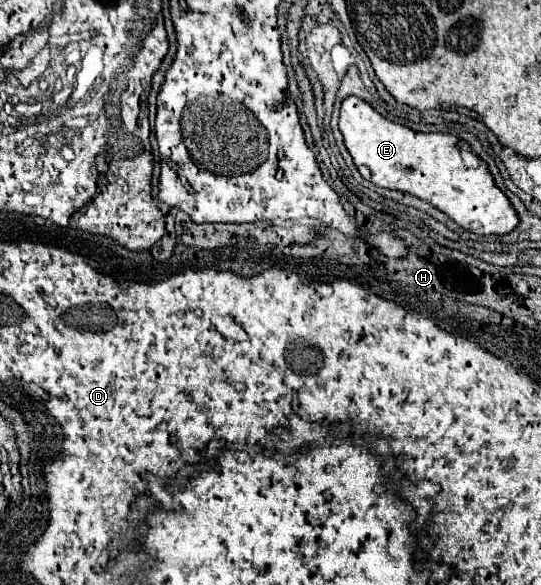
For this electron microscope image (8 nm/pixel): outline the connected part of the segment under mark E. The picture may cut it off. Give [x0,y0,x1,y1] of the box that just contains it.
[338,97,518,235]

